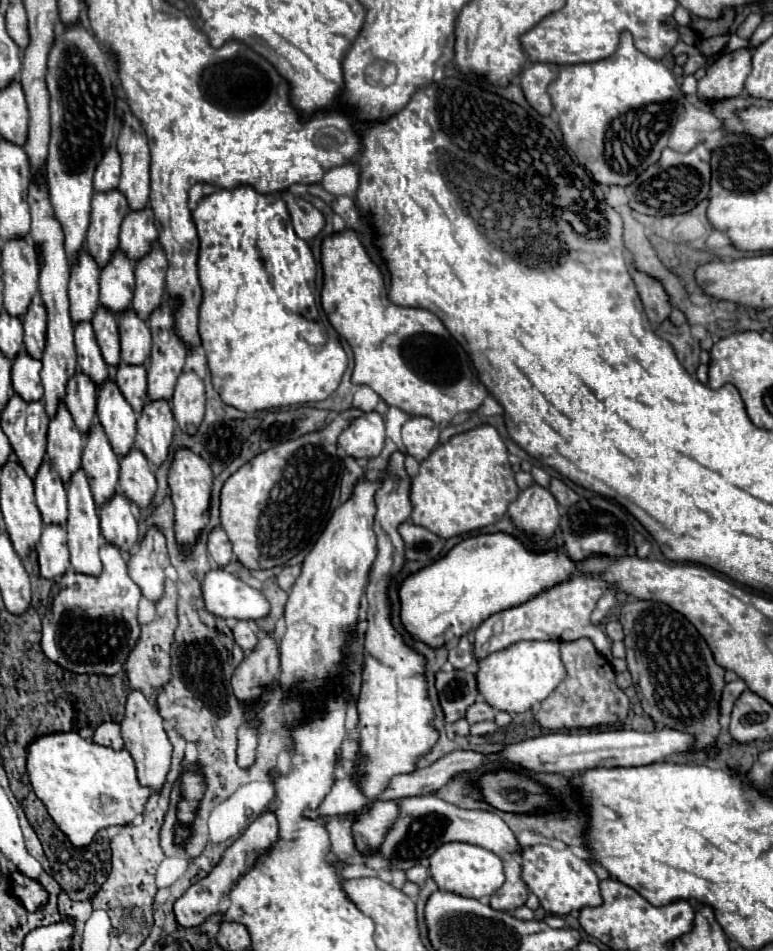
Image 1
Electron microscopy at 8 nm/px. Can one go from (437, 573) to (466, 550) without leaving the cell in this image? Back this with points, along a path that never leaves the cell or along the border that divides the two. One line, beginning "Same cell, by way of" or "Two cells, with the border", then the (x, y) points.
Same cell, by way of (452, 566)

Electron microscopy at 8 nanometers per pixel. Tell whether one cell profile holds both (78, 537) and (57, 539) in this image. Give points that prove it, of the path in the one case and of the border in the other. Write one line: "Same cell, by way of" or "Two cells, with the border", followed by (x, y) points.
Two cells, with the border (66, 526), (68, 533), (67, 547), (69, 548), (72, 571)

